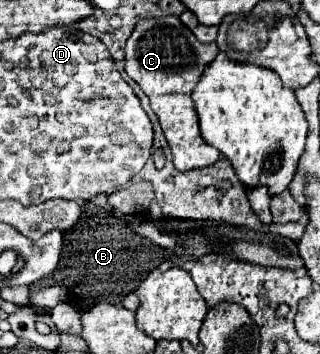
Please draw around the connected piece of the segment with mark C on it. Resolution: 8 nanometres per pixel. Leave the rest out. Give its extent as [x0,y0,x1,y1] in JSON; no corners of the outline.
[124,16,220,172]

